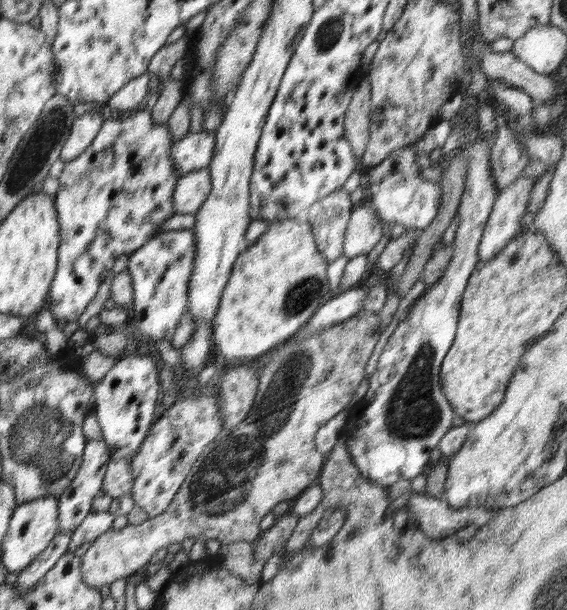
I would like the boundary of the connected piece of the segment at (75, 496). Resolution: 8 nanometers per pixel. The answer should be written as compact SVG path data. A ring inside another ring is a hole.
M87 441L86 449L83 453L83 463L76 477L62 495L58 497L58 525L59 532L72 532L86 518L88 513L92 512L91 506L94 497L102 491L102 480L106 474L110 455L109 448L104 441Z

